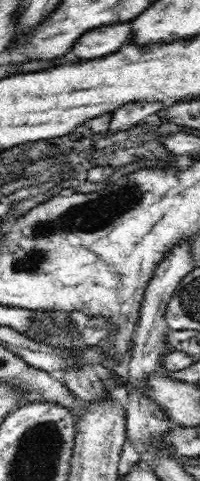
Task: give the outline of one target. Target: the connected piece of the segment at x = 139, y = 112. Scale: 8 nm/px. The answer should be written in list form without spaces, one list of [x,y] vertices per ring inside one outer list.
[[[138,101],[138,103],[126,103],[120,109],[113,111],[110,119],[110,131],[135,131],[148,117],[162,109],[160,101]]]

